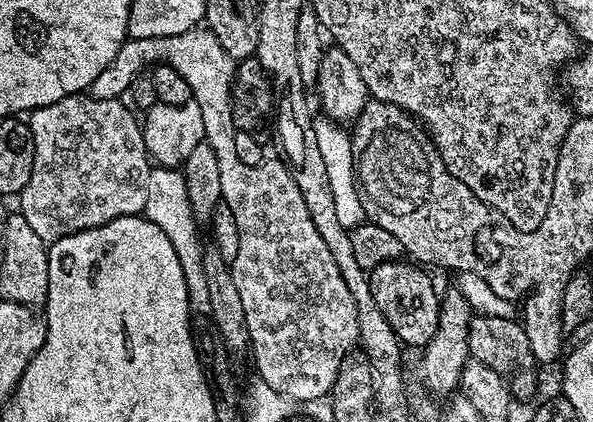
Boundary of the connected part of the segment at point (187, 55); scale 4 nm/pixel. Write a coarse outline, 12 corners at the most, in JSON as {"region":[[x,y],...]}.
{"region":[[197,27],[127,38],[188,81],[240,229],[229,265],[257,378],[326,399],[359,346],[356,301],[285,162],[236,157],[235,60]]}

